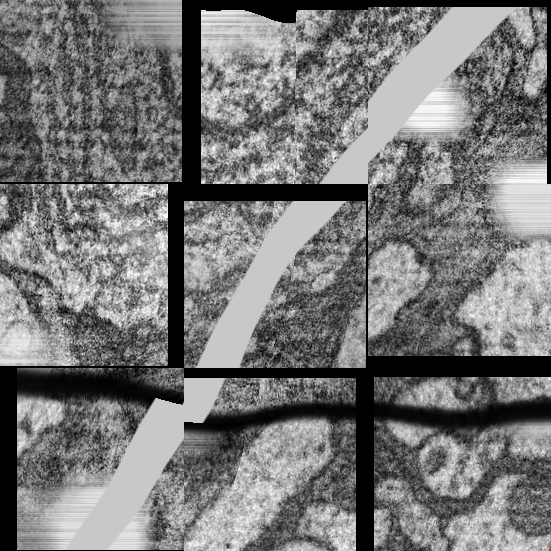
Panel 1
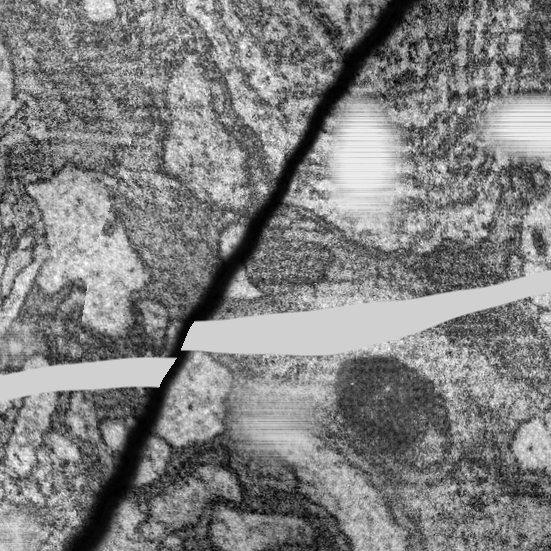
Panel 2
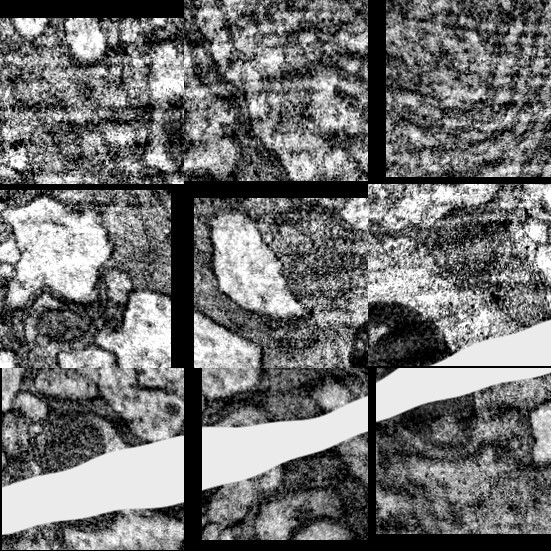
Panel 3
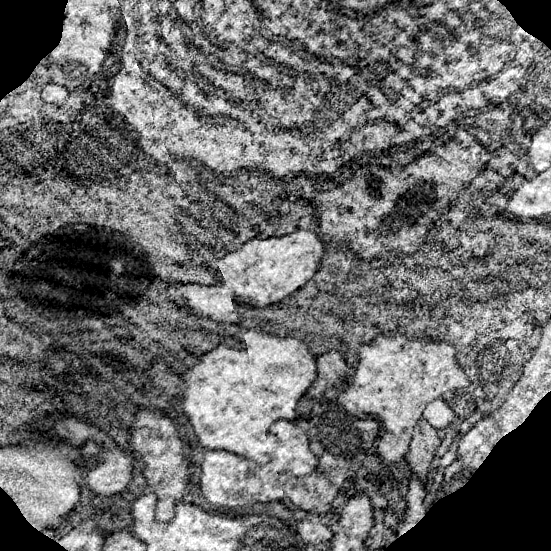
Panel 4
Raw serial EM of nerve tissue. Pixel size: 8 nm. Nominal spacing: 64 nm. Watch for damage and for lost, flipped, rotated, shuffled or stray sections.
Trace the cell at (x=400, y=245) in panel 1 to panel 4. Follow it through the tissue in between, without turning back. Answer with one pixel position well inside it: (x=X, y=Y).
(x=261, y=273)

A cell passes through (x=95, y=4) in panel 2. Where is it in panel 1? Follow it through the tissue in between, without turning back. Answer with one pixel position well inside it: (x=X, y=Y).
(x=540, y=71)

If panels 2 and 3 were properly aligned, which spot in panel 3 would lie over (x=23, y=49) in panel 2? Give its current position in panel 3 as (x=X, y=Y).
(x=10, y=77)

